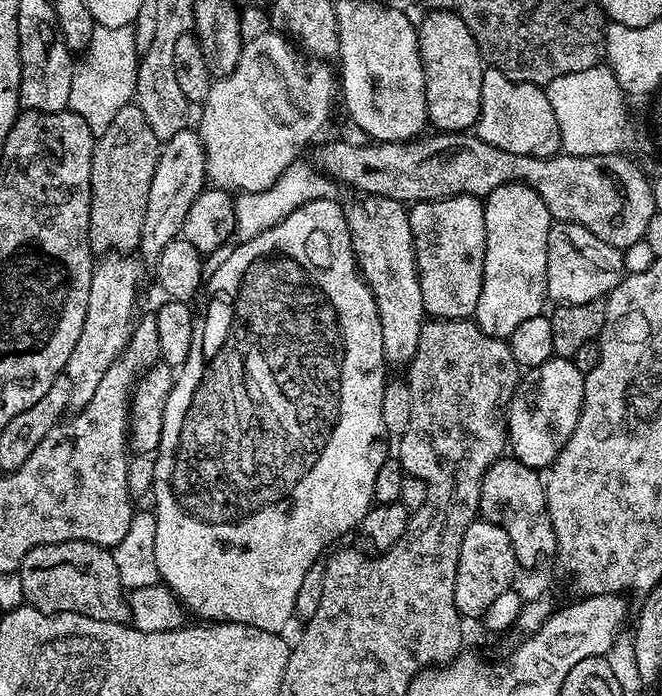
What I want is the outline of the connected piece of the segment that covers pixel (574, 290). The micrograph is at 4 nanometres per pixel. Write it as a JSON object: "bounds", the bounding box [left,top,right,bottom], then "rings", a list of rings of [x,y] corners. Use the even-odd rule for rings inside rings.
{"bounds":[546,223,625,305],"rings":[[[553,223],[546,246],[547,299],[557,305],[594,302],[607,297],[625,278],[624,254],[621,249],[606,245],[582,225]]]}

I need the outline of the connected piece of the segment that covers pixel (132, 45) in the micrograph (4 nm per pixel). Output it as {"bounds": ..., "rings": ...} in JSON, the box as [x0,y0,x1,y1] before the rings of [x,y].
{"bounds":[68,25,138,136],"rings":[[[133,25],[94,28],[88,48],[75,61],[68,99],[68,108],[84,119],[93,136],[104,133],[106,126],[114,122],[114,114],[118,114],[122,106],[133,103],[137,65],[138,49]]]}

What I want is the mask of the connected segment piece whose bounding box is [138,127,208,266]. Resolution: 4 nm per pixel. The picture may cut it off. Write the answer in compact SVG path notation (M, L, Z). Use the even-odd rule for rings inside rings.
M186 127L162 144L158 166L154 166L154 178L150 182L150 198L146 198L146 218L142 222L142 238L138 256L145 265L154 266L166 246L183 233L186 214L194 206L194 198L204 191L208 171L204 144L199 131Z

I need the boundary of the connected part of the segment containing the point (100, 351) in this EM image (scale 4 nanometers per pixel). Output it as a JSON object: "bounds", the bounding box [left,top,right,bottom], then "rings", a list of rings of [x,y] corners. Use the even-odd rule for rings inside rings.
{"bounds":[65,253,142,411],"rings":[[[107,253],[93,267],[86,319],[65,368],[65,375],[70,378],[70,404],[73,411],[80,411],[94,398],[103,375],[115,365],[117,357],[128,344],[136,316],[134,310],[142,270],[141,261],[127,253]]]}

